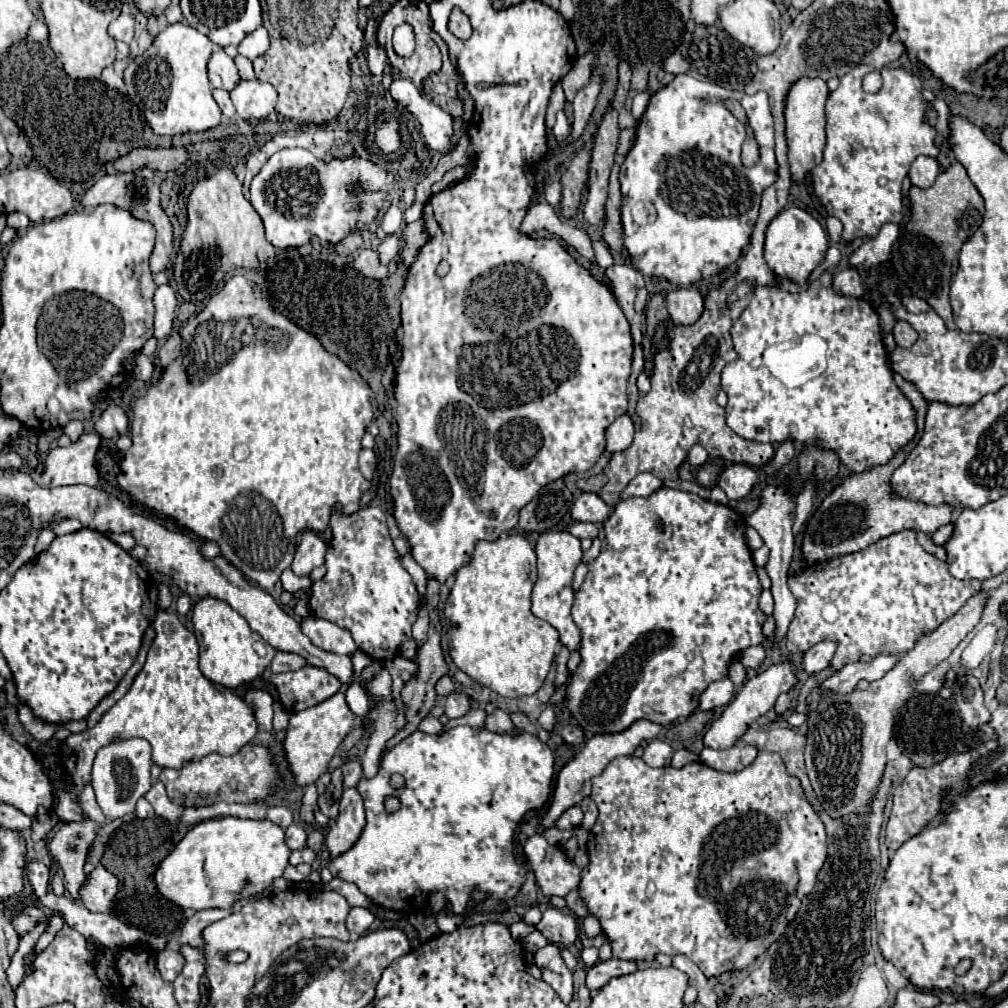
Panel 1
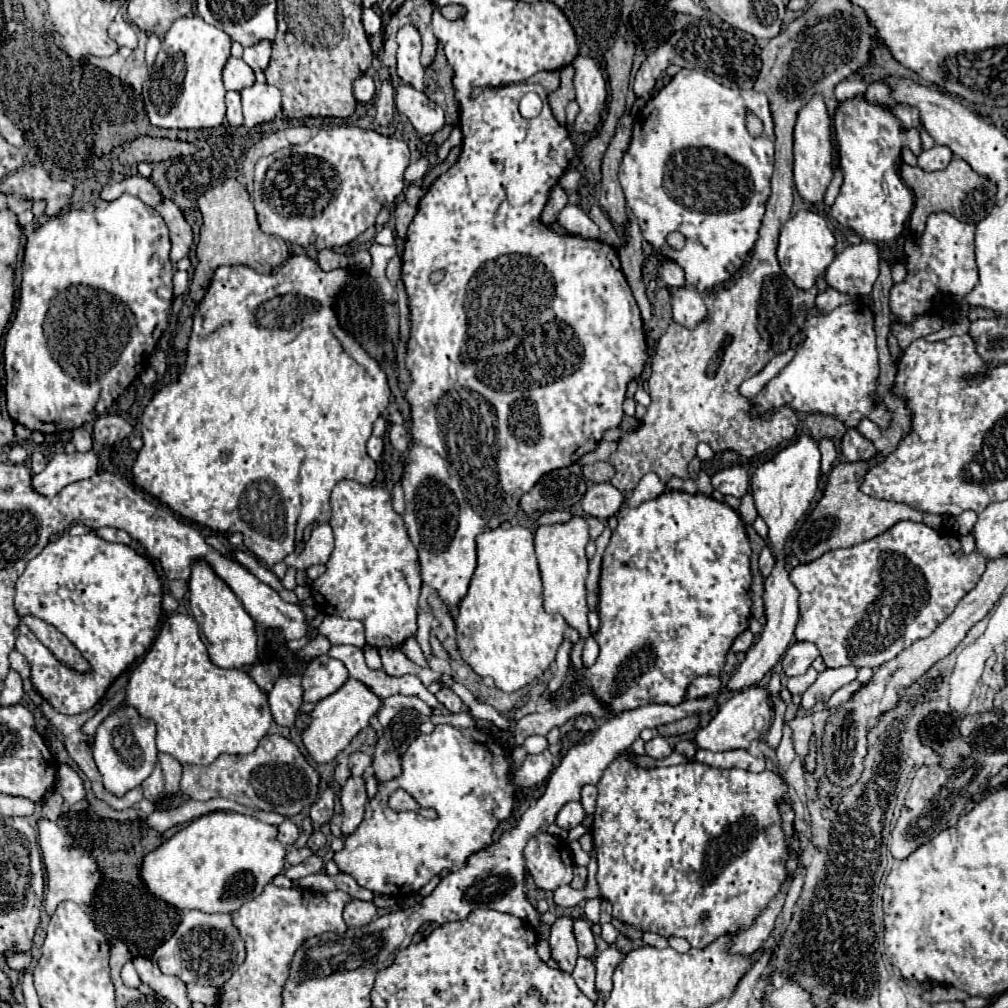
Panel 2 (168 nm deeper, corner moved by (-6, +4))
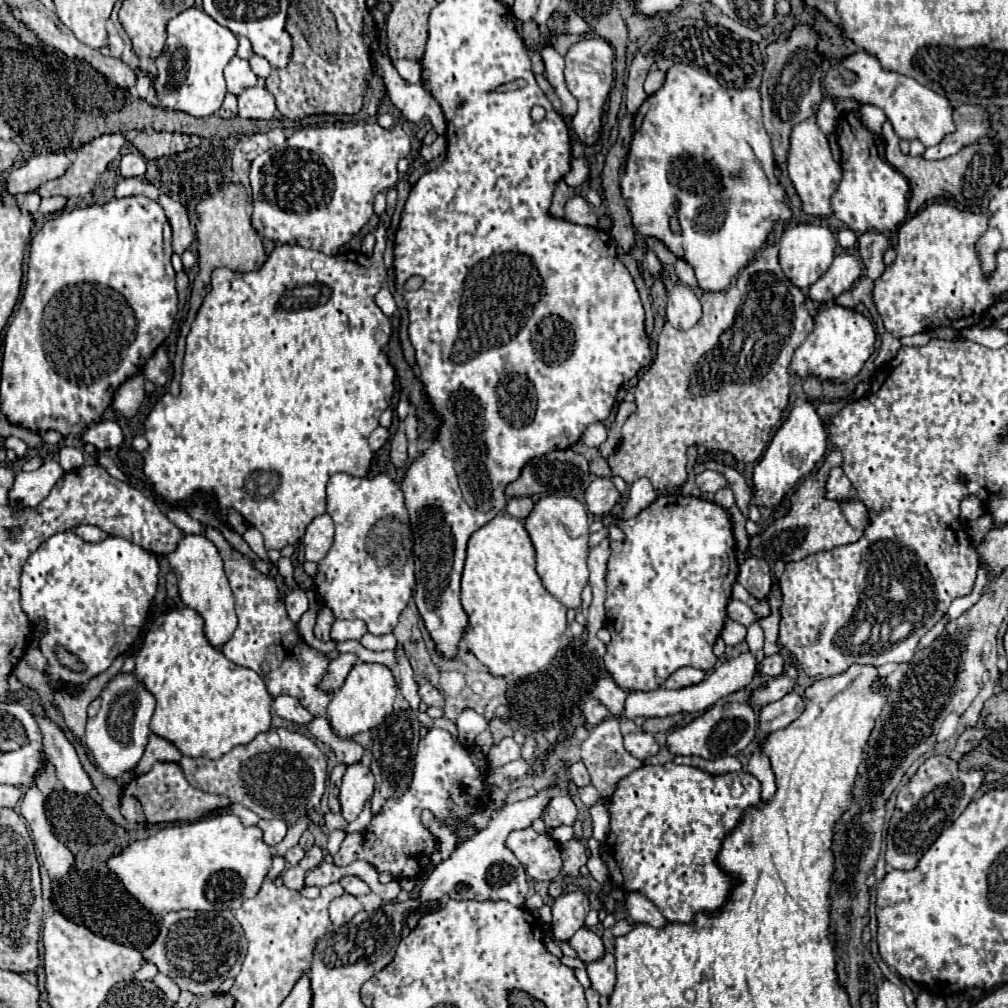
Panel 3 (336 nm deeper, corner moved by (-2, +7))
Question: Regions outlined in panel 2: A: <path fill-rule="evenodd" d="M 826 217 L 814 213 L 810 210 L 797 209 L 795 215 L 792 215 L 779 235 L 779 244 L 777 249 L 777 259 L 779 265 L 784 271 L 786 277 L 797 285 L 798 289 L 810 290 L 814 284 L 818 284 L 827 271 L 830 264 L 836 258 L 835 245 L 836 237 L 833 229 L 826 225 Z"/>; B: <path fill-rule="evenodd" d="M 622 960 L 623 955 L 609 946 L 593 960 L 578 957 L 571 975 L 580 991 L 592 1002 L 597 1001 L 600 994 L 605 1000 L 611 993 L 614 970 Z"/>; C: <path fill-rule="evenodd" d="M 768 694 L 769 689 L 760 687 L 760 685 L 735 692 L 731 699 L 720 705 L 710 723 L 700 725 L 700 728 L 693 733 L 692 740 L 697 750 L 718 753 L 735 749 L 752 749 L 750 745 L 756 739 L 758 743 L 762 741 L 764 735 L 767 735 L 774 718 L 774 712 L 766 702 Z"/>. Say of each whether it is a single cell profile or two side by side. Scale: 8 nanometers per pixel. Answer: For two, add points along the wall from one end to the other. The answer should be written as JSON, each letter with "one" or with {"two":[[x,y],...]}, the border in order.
{"A":"one","B":{"two":[[593,959],[595,967],[594,984],[599,994]]},"C":"one"}

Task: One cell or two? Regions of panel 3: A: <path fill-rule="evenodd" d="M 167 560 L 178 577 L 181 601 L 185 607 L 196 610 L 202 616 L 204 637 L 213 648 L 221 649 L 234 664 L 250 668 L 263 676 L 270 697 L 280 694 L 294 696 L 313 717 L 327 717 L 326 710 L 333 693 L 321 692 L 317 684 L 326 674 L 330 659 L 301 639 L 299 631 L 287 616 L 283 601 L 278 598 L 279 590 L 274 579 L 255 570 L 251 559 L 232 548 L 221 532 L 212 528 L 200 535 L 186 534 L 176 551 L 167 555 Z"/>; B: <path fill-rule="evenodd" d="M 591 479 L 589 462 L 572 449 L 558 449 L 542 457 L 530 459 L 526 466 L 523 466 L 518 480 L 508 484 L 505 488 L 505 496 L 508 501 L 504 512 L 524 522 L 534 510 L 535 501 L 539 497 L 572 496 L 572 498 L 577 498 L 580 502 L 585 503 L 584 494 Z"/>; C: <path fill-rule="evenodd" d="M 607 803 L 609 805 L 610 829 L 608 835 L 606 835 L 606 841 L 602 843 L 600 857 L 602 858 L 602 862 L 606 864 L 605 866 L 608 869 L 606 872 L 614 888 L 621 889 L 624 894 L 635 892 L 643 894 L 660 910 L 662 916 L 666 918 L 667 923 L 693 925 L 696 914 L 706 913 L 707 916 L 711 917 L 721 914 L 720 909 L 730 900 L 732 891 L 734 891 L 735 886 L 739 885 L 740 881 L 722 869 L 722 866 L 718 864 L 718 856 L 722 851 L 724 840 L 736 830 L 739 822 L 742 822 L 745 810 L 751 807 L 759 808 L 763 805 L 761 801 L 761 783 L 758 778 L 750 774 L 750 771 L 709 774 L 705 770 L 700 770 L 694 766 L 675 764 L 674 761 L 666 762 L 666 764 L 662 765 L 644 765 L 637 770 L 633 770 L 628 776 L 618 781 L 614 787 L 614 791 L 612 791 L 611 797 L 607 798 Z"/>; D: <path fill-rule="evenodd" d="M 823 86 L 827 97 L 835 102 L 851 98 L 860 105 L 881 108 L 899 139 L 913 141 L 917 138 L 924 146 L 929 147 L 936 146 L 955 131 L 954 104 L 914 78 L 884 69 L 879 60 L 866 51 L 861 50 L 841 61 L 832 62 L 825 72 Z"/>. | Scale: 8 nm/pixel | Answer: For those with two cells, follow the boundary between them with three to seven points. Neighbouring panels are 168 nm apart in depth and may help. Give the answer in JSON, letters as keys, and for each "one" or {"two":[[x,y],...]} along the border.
{"A":{"two":[[204,533],[220,554],[224,573],[234,596],[237,625],[221,649]]},"B":{"two":[[508,500],[523,496],[531,496],[535,500]]},"C":"one","D":"one"}

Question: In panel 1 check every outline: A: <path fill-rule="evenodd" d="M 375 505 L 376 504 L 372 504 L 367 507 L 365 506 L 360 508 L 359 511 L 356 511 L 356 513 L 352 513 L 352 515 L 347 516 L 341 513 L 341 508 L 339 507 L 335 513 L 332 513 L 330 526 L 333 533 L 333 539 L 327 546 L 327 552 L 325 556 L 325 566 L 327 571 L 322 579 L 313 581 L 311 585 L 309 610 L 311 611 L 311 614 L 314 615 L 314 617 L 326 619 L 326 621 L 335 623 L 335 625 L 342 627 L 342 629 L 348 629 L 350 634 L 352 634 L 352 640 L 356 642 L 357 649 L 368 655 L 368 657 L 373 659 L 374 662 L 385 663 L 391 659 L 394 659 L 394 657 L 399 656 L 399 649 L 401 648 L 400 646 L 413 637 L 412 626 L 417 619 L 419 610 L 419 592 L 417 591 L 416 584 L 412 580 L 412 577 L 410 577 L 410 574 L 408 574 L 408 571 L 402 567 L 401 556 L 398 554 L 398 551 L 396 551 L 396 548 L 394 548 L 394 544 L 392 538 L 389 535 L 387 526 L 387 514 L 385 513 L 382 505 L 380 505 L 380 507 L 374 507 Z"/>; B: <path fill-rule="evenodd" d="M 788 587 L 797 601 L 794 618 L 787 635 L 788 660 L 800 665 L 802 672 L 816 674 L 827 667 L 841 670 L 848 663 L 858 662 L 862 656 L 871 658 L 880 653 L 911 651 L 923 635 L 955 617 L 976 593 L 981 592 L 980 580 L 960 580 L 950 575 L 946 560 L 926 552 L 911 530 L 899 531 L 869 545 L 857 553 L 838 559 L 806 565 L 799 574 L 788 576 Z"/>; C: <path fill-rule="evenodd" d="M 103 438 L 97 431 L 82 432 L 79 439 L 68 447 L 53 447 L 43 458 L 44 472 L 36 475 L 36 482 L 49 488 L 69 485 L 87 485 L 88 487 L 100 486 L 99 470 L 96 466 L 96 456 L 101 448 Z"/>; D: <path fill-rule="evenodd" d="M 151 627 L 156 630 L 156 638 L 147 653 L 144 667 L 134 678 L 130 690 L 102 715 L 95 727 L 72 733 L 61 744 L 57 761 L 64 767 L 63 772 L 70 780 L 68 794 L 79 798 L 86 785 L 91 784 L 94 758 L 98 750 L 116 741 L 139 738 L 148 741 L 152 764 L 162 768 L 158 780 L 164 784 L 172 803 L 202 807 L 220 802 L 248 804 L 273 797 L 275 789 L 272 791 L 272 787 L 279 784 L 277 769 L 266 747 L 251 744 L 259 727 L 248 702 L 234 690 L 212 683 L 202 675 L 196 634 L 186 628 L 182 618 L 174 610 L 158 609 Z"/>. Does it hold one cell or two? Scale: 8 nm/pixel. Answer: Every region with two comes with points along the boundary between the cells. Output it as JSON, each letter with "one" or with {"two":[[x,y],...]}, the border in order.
{"A":"one","B":{"two":[[800,664],[801,657],[814,644],[829,638],[837,642],[831,659],[831,666]]},"C":"one","D":{"two":[[250,744],[245,744],[234,754],[210,752],[188,760],[179,768],[162,768]]}}

